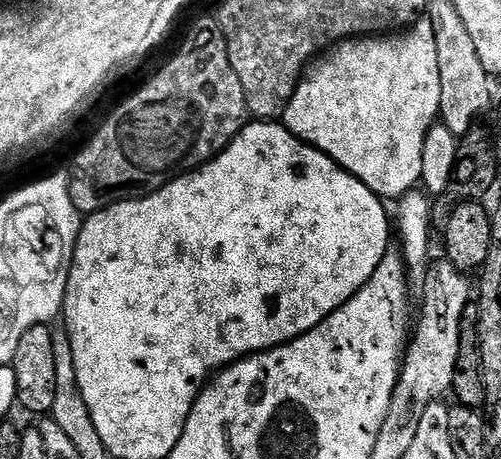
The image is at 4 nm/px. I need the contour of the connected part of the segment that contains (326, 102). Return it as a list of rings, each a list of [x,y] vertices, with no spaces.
[[[423,16],[401,32],[389,36],[359,36],[325,51],[305,71],[280,122],[301,142],[316,147],[359,178],[373,194],[383,200],[397,200],[402,197],[403,188],[414,188],[421,183],[428,149],[426,133],[439,121],[439,108],[440,64],[436,57],[436,32],[429,17]]]

